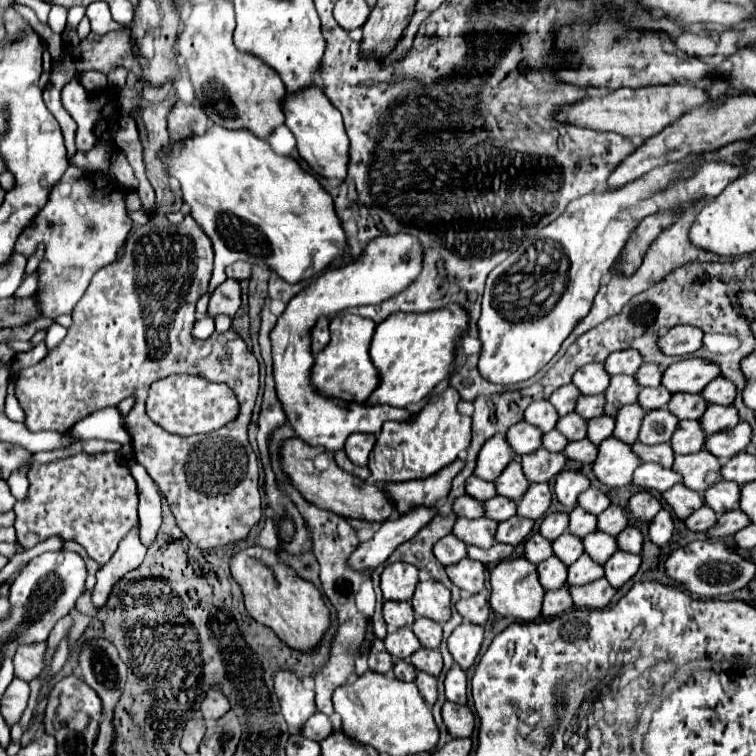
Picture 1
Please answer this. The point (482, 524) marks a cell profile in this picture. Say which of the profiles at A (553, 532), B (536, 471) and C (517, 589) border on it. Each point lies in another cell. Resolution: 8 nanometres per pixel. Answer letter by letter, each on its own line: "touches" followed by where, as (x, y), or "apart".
A: apart
B: apart
C: apart

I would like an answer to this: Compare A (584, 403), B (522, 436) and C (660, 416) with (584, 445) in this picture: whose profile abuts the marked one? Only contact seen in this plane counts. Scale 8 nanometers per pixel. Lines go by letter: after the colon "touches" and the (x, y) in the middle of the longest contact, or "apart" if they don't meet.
A: apart
B: apart
C: apart

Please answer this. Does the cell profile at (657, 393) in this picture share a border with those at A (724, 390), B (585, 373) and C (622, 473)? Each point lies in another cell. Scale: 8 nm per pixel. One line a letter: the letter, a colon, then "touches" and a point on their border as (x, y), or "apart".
A: apart
B: apart
C: apart

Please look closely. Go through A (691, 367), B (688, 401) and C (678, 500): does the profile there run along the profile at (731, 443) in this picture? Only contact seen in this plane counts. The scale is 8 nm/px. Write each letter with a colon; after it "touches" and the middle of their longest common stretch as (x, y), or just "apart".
A: apart
B: apart
C: apart

